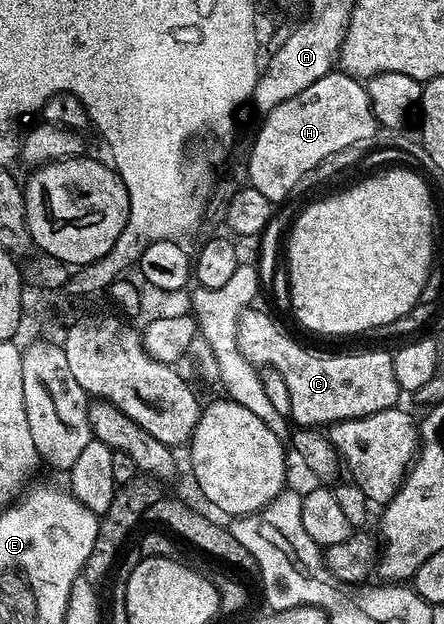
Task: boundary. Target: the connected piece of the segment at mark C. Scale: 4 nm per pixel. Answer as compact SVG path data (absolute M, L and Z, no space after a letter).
M249 308L241 312L237 344L242 356L257 368L268 365L284 381L288 393L290 418L297 427L327 428L333 422L354 420L388 410L401 400L402 391L394 378L392 354L384 350L360 350L357 354L327 354L311 350L291 338L264 310Z

